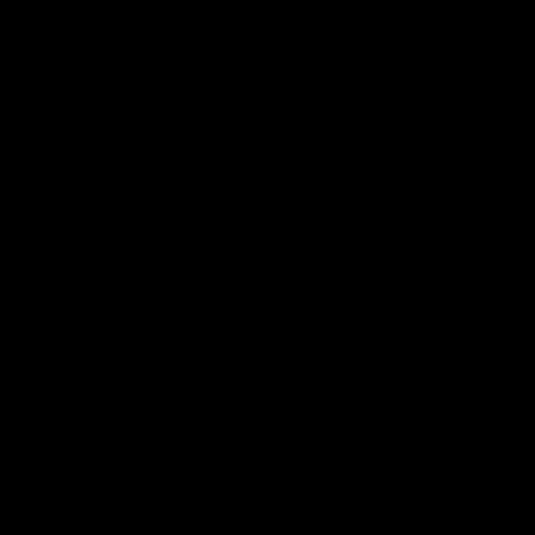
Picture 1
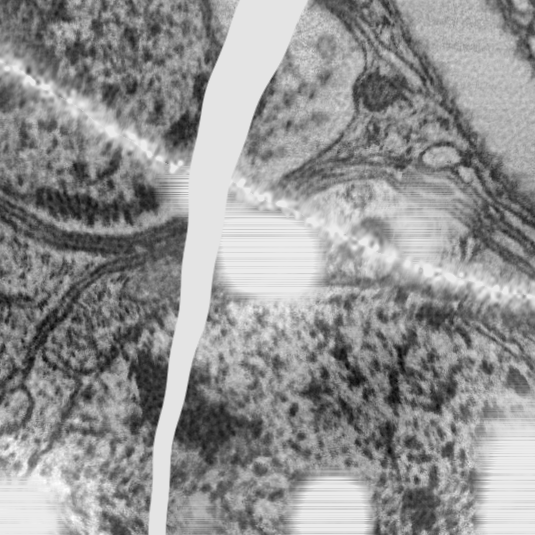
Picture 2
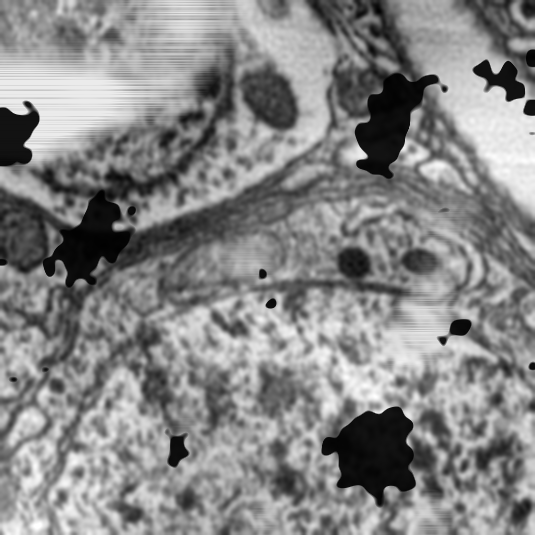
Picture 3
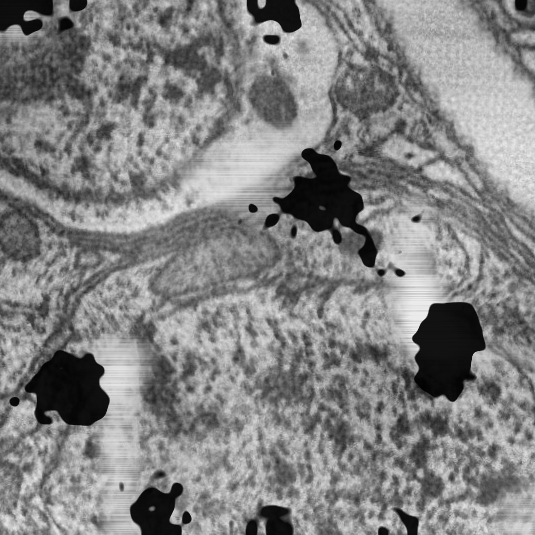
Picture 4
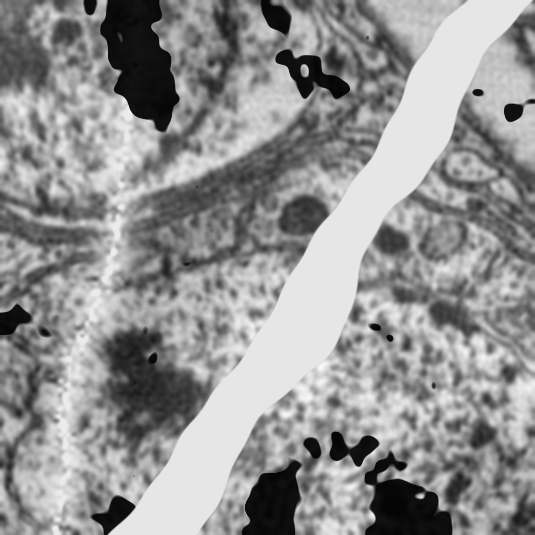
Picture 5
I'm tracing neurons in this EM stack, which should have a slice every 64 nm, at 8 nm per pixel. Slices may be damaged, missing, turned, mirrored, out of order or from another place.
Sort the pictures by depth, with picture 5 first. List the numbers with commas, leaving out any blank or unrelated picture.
5, 2, 4, 3

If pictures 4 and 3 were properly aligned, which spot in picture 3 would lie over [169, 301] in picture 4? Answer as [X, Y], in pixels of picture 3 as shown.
[169, 301]

